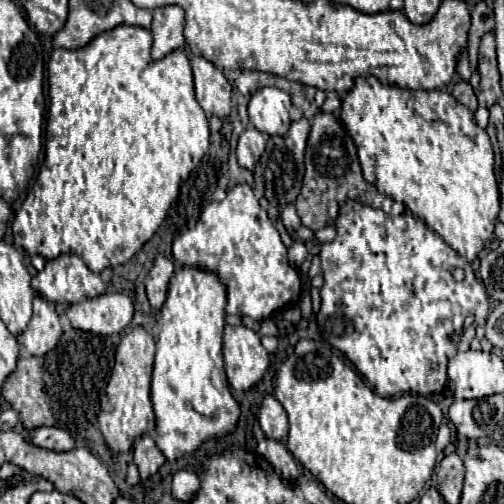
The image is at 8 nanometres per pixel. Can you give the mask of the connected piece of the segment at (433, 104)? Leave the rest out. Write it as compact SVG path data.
M363 77L363 79L357 79L353 89L343 97L341 119L343 119L343 123L347 123L347 131L349 131L351 139L355 141L355 145L357 145L363 177L369 183L375 183L375 187L379 187L379 191L383 191L385 195L391 195L395 201L405 203L435 233L439 233L449 247L453 247L469 263L473 263L481 255L481 251L489 251L491 249L491 243L495 241L495 225L499 221L499 185L495 181L495 155L493 155L493 147L491 147L487 131L475 123L475 117L467 107L463 107L453 95L449 95L445 91L439 91L439 89L435 89L435 91L417 89L415 91L415 89L403 89L403 87L397 87L397 85L381 83L377 77Z

